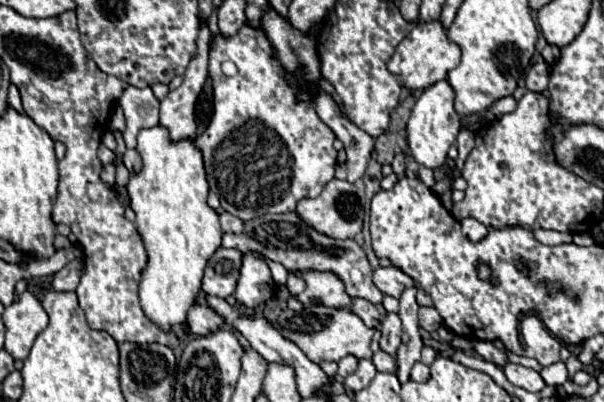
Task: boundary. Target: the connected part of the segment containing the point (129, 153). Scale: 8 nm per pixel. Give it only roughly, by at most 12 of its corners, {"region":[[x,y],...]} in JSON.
{"region":[[126,149],[124,165],[128,171],[140,169],[142,159],[136,149]]}

